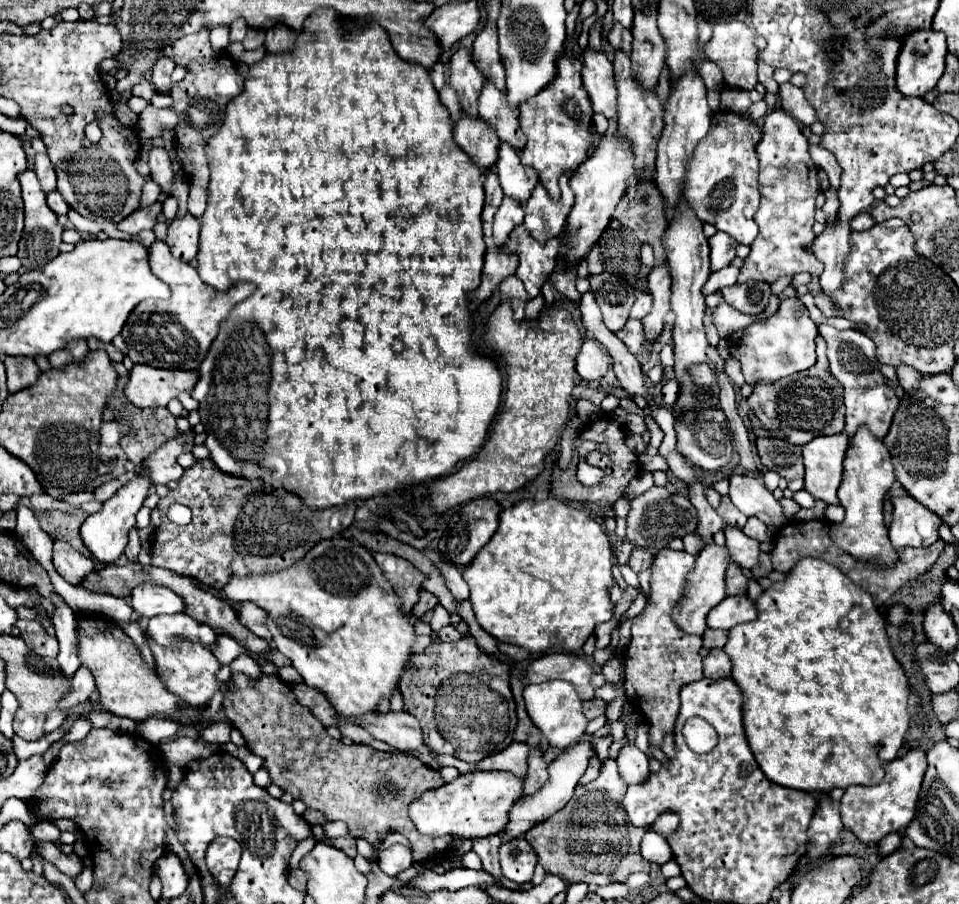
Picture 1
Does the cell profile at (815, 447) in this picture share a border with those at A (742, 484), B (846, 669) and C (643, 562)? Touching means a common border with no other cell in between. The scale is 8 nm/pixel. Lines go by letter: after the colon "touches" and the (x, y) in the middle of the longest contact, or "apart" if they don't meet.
A: apart
B: apart
C: apart

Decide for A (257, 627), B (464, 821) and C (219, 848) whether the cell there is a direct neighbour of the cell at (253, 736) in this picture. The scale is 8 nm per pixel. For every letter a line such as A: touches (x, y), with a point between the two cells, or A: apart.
A: apart
B: touches (410, 817)
C: apart

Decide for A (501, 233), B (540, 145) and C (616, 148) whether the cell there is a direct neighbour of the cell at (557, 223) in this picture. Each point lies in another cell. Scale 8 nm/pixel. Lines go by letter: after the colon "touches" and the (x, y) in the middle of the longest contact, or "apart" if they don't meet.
A: touches (523, 214)
B: touches (558, 186)
C: touches (573, 202)

